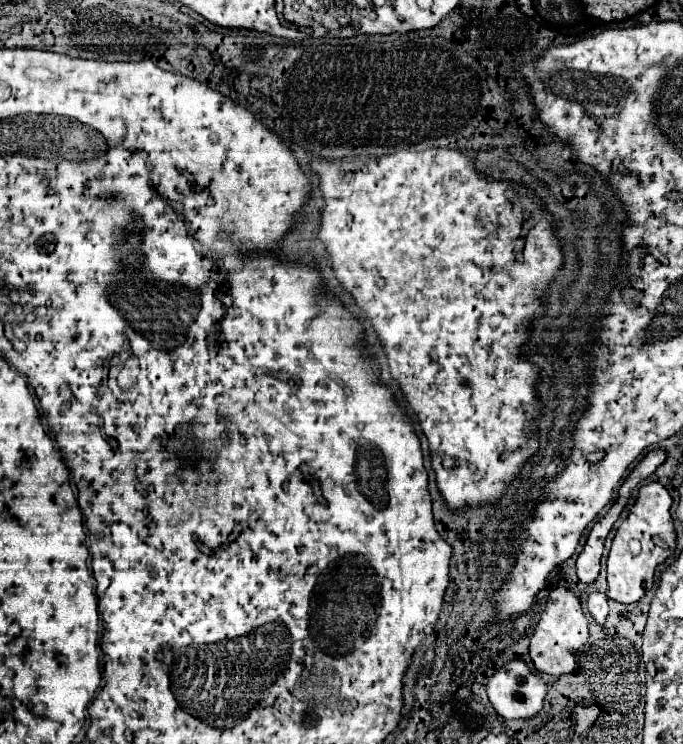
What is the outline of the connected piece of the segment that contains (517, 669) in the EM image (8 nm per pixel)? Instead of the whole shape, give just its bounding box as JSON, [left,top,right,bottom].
[486,659,546,719]

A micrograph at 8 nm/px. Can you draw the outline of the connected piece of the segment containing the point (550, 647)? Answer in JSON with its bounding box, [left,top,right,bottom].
[530,587,588,677]

